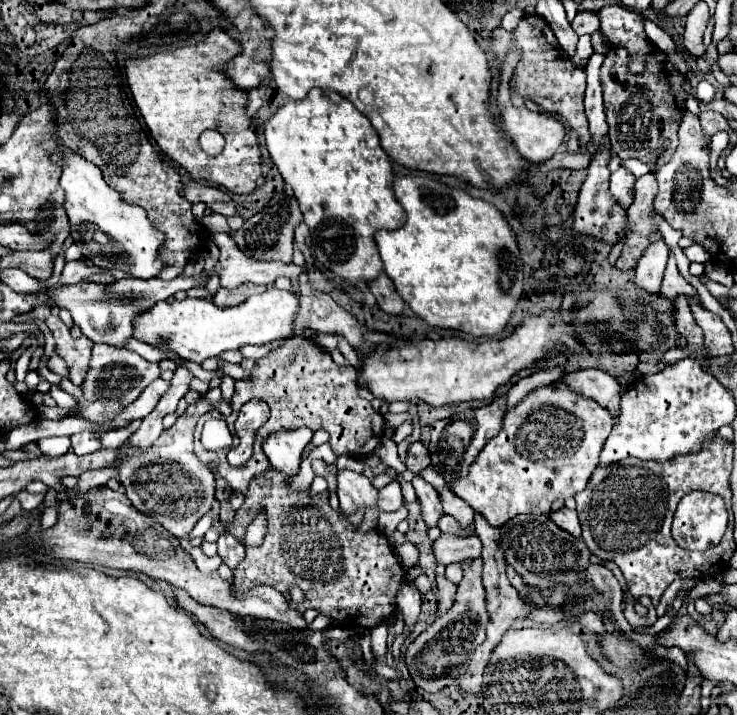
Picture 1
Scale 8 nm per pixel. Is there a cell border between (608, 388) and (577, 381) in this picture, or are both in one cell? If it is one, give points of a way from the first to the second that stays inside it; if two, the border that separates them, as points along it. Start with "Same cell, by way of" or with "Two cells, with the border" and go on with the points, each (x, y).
Same cell, by way of (593, 388)

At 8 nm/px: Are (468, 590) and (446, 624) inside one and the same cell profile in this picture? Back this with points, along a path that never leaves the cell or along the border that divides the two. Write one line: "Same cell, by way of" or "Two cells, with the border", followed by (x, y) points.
Same cell, by way of (451, 616)

